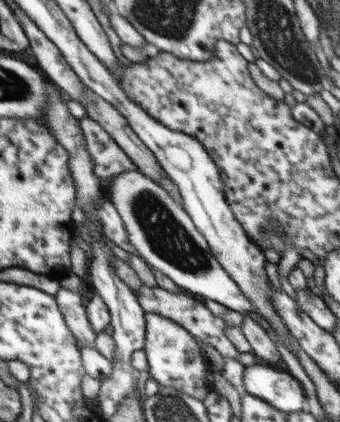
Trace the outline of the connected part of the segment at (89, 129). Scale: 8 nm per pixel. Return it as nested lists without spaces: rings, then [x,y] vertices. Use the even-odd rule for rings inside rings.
[[[89,116],[83,117],[80,127],[93,161],[94,173],[103,180],[103,184],[122,172],[138,170],[137,165],[98,122]]]

